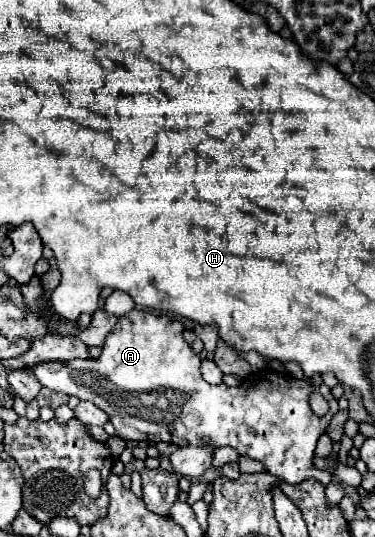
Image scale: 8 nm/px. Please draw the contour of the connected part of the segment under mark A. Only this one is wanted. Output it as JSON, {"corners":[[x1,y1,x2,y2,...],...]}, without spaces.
{"corners":[[131,310,129,314,117,320,117,326,109,332,99,358,69,360,69,362,51,360,49,364,39,364,37,368,23,368,23,372,27,370,33,372,39,384,53,392,77,396,79,400,89,400,97,404,101,410,109,414,109,420,117,428,117,436,123,440,159,438,161,442,169,442,177,446,185,446,185,444,233,446,239,450,239,454,263,462,267,472,271,472,273,476,277,476,279,480,287,484,297,484,307,478,315,478,327,486,333,476,325,470,313,470,313,452,315,452,319,434,325,432,331,418,339,410,337,400,333,398,331,390,327,386,323,388,323,396,329,402,329,414,319,418,313,414,309,406,309,394,317,392,319,388,303,380,297,380,297,378,289,378,289,380,281,378,272,370,252,373,235,388,227,388,224,383,221,383,221,386,211,386,201,376,199,354,195,354,189,348,181,332,183,332,183,324,173,316,153,314,147,310]]}

